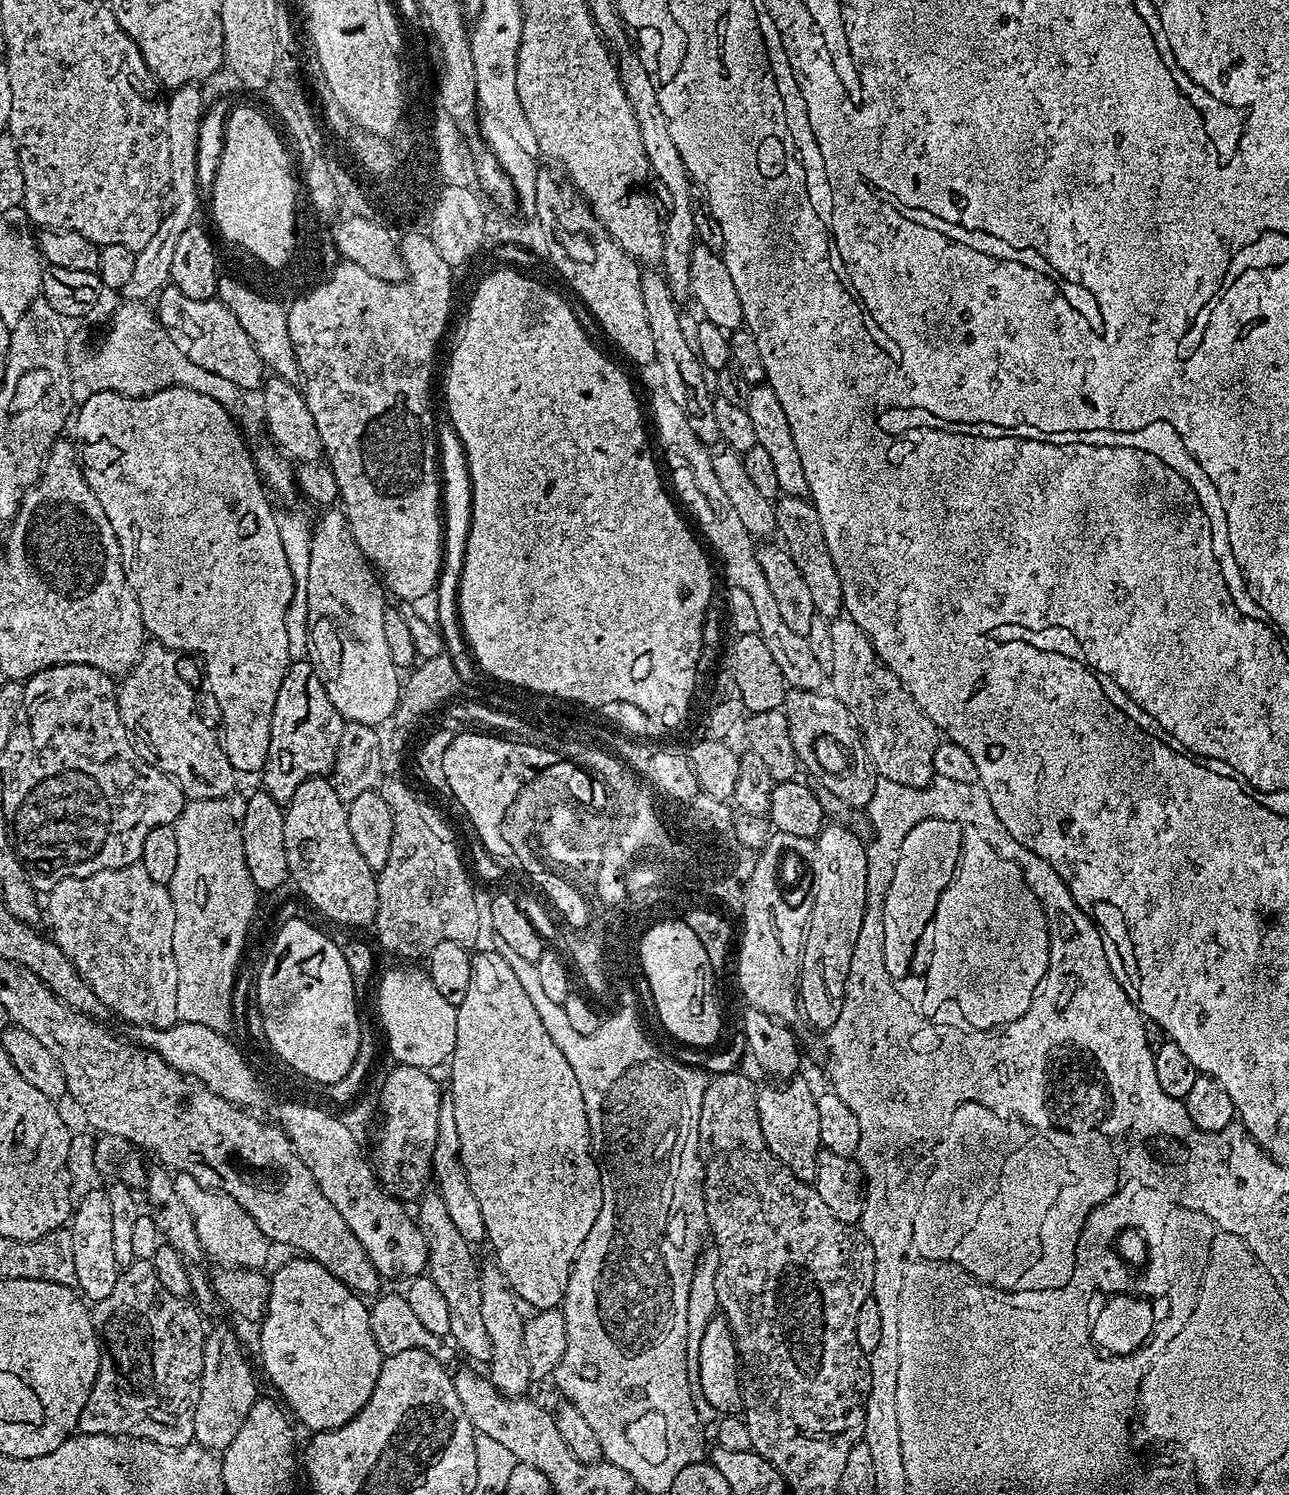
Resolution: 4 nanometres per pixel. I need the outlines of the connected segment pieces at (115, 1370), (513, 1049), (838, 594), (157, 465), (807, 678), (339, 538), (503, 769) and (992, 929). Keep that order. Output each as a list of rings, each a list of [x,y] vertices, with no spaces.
[[[138,1259],[121,1271],[109,1296],[95,1301],[91,1314],[100,1337],[100,1365],[90,1398],[76,1423],[81,1433],[149,1440],[161,1448],[185,1448],[195,1441],[194,1416],[202,1388],[206,1327],[199,1310],[188,1302],[162,1286],[151,1260]]]
[[[497,950],[475,953],[472,956],[470,991],[456,1009],[457,1044],[450,1059],[452,1065],[450,1095],[454,1102],[454,1118],[458,1125],[460,1161],[462,1166],[466,1166],[470,1190],[474,1190],[474,1195],[478,1198],[478,1207],[482,1209],[482,1222],[486,1222],[486,1240],[487,1243],[492,1243],[492,1248],[496,1251],[494,1263],[508,1280],[508,1285],[512,1287],[517,1297],[525,1305],[529,1304],[529,1309],[543,1310],[560,1308],[563,1305],[564,1291],[572,1273],[572,1263],[576,1261],[582,1242],[586,1242],[586,1234],[590,1234],[590,1226],[594,1226],[594,1218],[598,1218],[598,1210],[602,1210],[602,1182],[600,1166],[592,1150],[590,1126],[586,1118],[586,1102],[582,1102],[582,1086],[578,1078],[574,1078],[574,1070],[570,1070],[566,1054],[562,1054],[562,1050],[554,1046],[554,1038],[546,1034],[546,1026],[542,1026],[542,1018],[538,1018],[538,1010],[534,1010],[534,1005],[530,1002],[529,989],[520,981],[520,976],[512,969],[511,963],[513,964],[513,961],[505,953]]]
[[[784,496],[775,503],[777,533],[785,542],[785,551],[791,555],[791,560],[802,572],[802,578],[809,587],[810,598],[813,599],[817,615],[829,620],[837,619],[843,609],[841,576],[834,566],[834,560],[830,556],[828,544],[822,529],[821,519],[813,507],[811,501],[805,497]]]
[[[161,388],[159,392],[149,396],[93,392],[87,399],[88,401],[81,408],[79,405],[74,416],[74,428],[76,424],[74,440],[78,445],[78,459],[90,490],[94,490],[94,498],[102,502],[102,510],[106,510],[106,518],[110,518],[110,526],[114,526],[128,585],[132,587],[138,598],[138,606],[142,606],[144,631],[155,643],[165,644],[177,654],[201,652],[202,655],[208,656],[204,668],[208,671],[208,684],[213,688],[212,696],[220,707],[221,718],[224,719],[222,743],[226,758],[230,758],[230,766],[234,766],[237,773],[259,773],[270,750],[274,702],[278,702],[278,690],[286,678],[292,660],[290,638],[286,638],[286,610],[290,606],[290,598],[294,594],[296,583],[294,574],[290,572],[286,546],[282,544],[282,537],[278,534],[276,512],[268,501],[269,493],[253,460],[253,449],[244,441],[239,426],[232,421],[233,413],[214,398],[206,394],[198,394],[198,390]]]
[[[662,390],[657,391],[657,396],[652,400],[650,420],[651,423],[652,420],[656,423],[654,440],[659,451],[660,448],[664,451],[663,463],[666,465],[666,472],[674,492],[676,487],[675,495],[679,503],[685,509],[688,507],[692,511],[691,519],[694,524],[696,519],[695,527],[699,535],[707,541],[710,548],[712,543],[713,553],[716,551],[720,555],[720,560],[724,563],[724,572],[728,575],[727,583],[733,588],[741,588],[746,590],[746,594],[750,594],[758,617],[758,634],[762,642],[766,642],[774,662],[778,662],[778,670],[782,670],[785,685],[801,692],[821,691],[826,684],[826,669],[822,666],[822,662],[818,662],[818,658],[814,658],[807,636],[794,634],[794,630],[786,626],[782,613],[778,611],[778,601],[775,600],[770,585],[766,583],[766,574],[762,572],[757,541],[742,526],[733,503],[726,498],[726,493],[722,490],[721,483],[718,482],[714,472],[713,453],[698,438],[698,434],[690,430],[690,422],[686,422],[686,414],[682,414],[682,410],[678,410],[678,405],[670,402],[670,398]]]
[[[328,510],[324,517],[320,520],[320,525],[315,525],[312,528],[312,549],[310,550],[310,578],[308,579],[308,643],[310,645],[310,656],[316,665],[316,671],[324,680],[326,686],[326,694],[330,694],[330,702],[334,702],[334,706],[338,710],[338,714],[343,716],[345,721],[354,724],[370,724],[373,726],[381,726],[388,719],[390,721],[397,715],[397,708],[399,706],[402,676],[398,671],[396,665],[390,654],[389,644],[386,643],[385,637],[385,622],[383,616],[385,614],[386,589],[376,571],[372,567],[372,563],[362,554],[362,550],[354,542],[352,531],[348,529],[348,520],[344,516],[343,511]]]
[[[457,732],[450,742],[444,758],[444,783],[460,803],[461,810],[468,815],[485,849],[496,840],[496,828],[500,828],[500,816],[504,816],[504,800],[516,796],[520,780],[532,776],[532,768],[544,768],[548,756],[540,756],[540,747],[536,742],[519,744],[483,732]]]
[[[963,827],[960,861],[955,876],[949,886],[945,888],[940,901],[937,902],[935,917],[930,925],[930,932],[931,935],[936,935],[936,945],[930,948],[930,954],[936,957],[936,968],[956,968],[956,972],[960,972],[960,984],[964,984],[964,990],[960,991],[955,1000],[957,1005],[968,1008],[968,1017],[962,1020],[958,1028],[958,1031],[962,1034],[995,1035],[1004,1034],[1010,1030],[1012,1023],[1000,1023],[1000,1016],[996,1016],[996,1004],[988,1004],[988,996],[1030,996],[1033,1000],[1036,1000],[1040,995],[1046,994],[1048,986],[1046,974],[1050,962],[1050,938],[1048,937],[1048,923],[1044,917],[1042,906],[1038,902],[1038,898],[1034,898],[1030,886],[1024,880],[1024,872],[1016,864],[1002,858],[974,827]]]

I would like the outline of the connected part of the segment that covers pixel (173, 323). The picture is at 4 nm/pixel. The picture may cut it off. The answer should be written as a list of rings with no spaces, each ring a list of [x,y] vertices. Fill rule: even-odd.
[[[169,286],[158,293],[154,311],[166,334],[170,334],[170,342],[174,342],[174,346],[178,346],[178,350],[182,350],[182,354],[186,354],[186,358],[194,362],[194,366],[202,366],[202,370],[210,370],[214,374],[222,374],[222,378],[234,382],[234,386],[238,386],[244,394],[261,387],[266,376],[264,362],[250,342],[250,334],[242,330],[236,315],[221,300],[186,298],[182,290]]]

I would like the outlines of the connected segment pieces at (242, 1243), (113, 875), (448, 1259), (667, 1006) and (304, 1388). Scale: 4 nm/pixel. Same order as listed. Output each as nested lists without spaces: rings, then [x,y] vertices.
[[[180,1174],[175,1177],[176,1189],[182,1197],[182,1202],[190,1206],[190,1214],[194,1214],[194,1222],[198,1230],[200,1244],[203,1245],[205,1253],[209,1257],[220,1260],[224,1266],[239,1266],[241,1268],[263,1269],[268,1260],[268,1248],[270,1242],[262,1230],[258,1230],[258,1222],[246,1214],[242,1208],[225,1192],[211,1192],[204,1188],[194,1178]]]
[[[131,864],[125,868],[115,868],[114,870],[102,870],[98,874],[92,874],[86,878],[68,878],[57,881],[52,891],[46,896],[46,924],[52,927],[50,931],[51,939],[74,962],[80,977],[98,994],[98,998],[104,1004],[109,1013],[113,1012],[116,1016],[121,1016],[126,1023],[132,1024],[136,1028],[168,1028],[178,1020],[178,962],[174,962],[174,926],[176,925],[176,915],[174,914],[174,902],[172,893],[165,885],[154,882],[150,874],[140,864]]]
[[[428,1194],[419,1201],[420,1216],[418,1212],[418,1223],[424,1237],[428,1239],[428,1263],[426,1265],[427,1275],[432,1277],[434,1286],[442,1290],[446,1297],[446,1306],[450,1309],[450,1340],[457,1349],[460,1348],[472,1360],[491,1361],[492,1351],[490,1350],[490,1334],[486,1334],[486,1325],[482,1319],[482,1290],[480,1289],[480,1268],[472,1257],[473,1245],[468,1243],[462,1234],[458,1234],[454,1222],[450,1222],[450,1213],[446,1210],[446,1202],[438,1194]]]
[[[685,921],[676,924],[663,924],[660,929],[651,928],[648,940],[642,946],[642,966],[647,966],[650,978],[650,990],[654,991],[656,1003],[653,1005],[654,1014],[660,1019],[660,1024],[676,1040],[689,1044],[693,1050],[700,1049],[701,1044],[708,1043],[713,1038],[714,1022],[722,1016],[721,1001],[712,1004],[712,976],[708,976],[708,962],[704,958],[704,948],[696,944],[696,936],[688,932],[690,927]]]
[[[296,1258],[300,1260],[288,1260],[276,1273],[271,1273],[268,1286],[268,1311],[263,1320],[259,1321],[260,1328],[260,1360],[264,1363],[264,1372],[268,1375],[270,1383],[276,1387],[276,1392],[292,1407],[292,1412],[309,1428],[309,1433],[329,1432],[335,1428],[341,1428],[346,1422],[350,1422],[366,1406],[370,1394],[374,1394],[374,1382],[378,1382],[382,1357],[378,1350],[378,1342],[374,1342],[374,1334],[370,1330],[370,1308],[357,1293],[348,1285],[343,1284],[326,1266],[322,1266],[317,1260],[311,1258]]]

